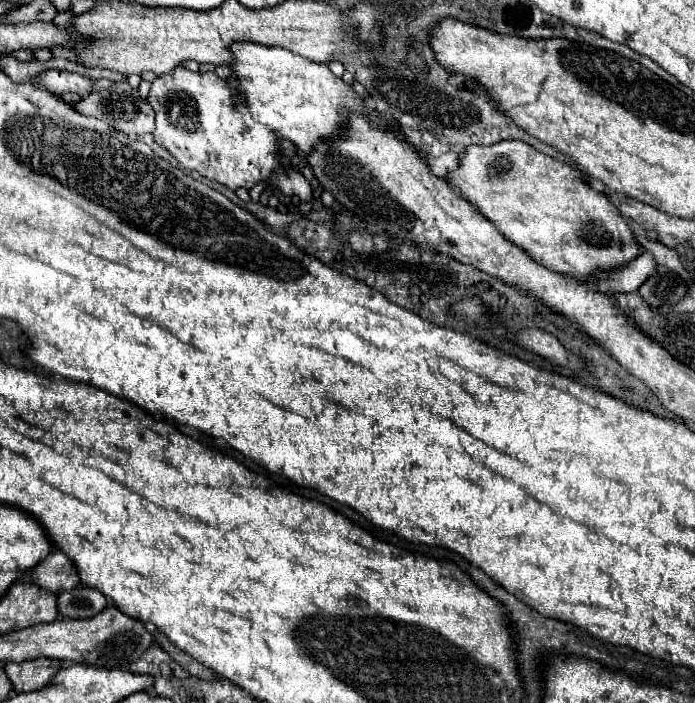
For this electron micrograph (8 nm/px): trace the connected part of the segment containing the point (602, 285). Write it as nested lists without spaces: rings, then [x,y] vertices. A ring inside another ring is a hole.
[[[642,252],[636,260],[632,260],[624,268],[620,268],[616,272],[600,274],[598,290],[602,290],[602,292],[610,292],[610,290],[636,292],[640,288],[640,284],[644,284],[654,274],[654,268],[658,268],[654,256],[650,252]]]

